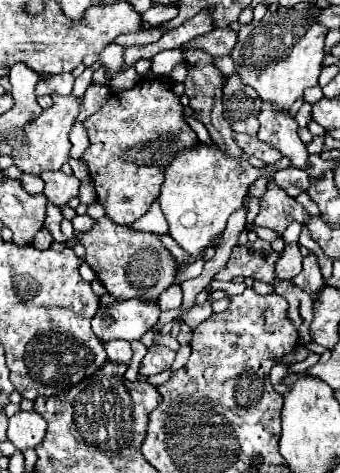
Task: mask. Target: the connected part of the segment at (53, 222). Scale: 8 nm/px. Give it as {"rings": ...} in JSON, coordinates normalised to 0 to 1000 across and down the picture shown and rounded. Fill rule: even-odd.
{"rings":[[[141,427],[135,436],[135,465],[129,465],[129,482],[147,486],[159,512],[194,512],[194,499],[176,486],[176,469],[182,469],[182,452],[176,440],[165,440],[153,427]]]}

